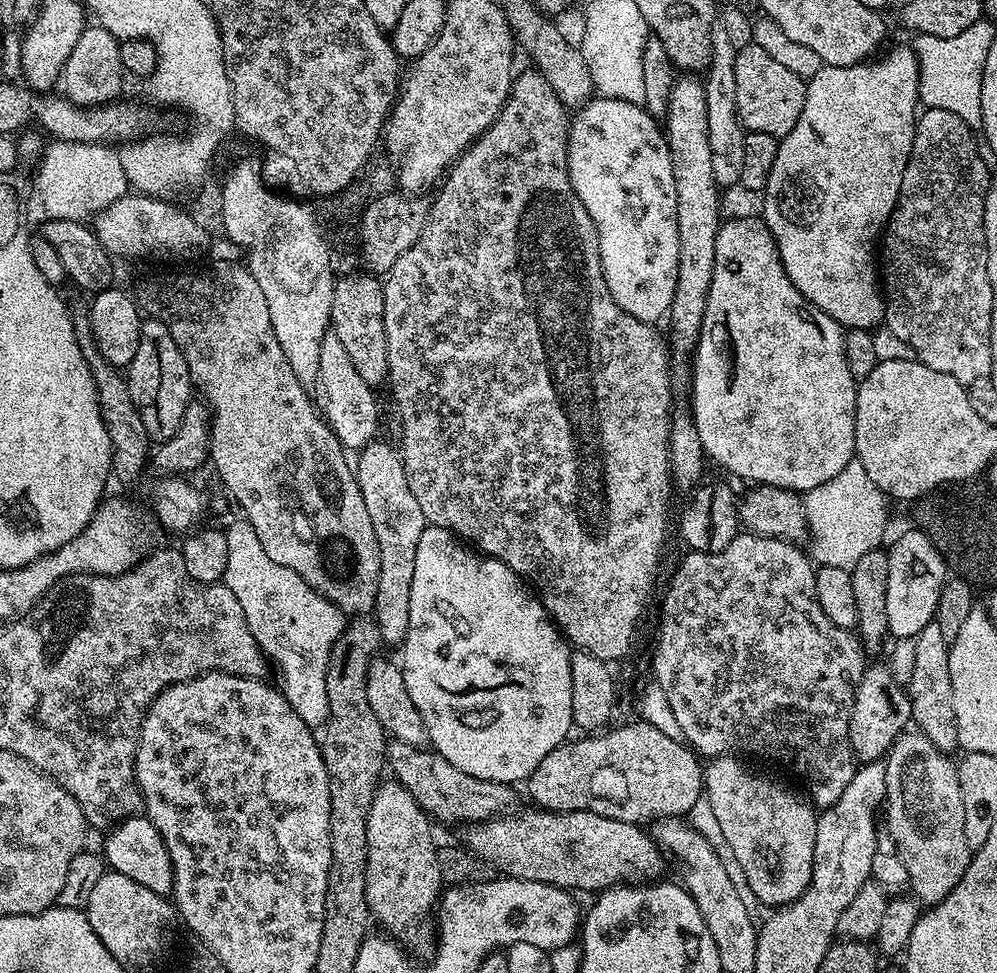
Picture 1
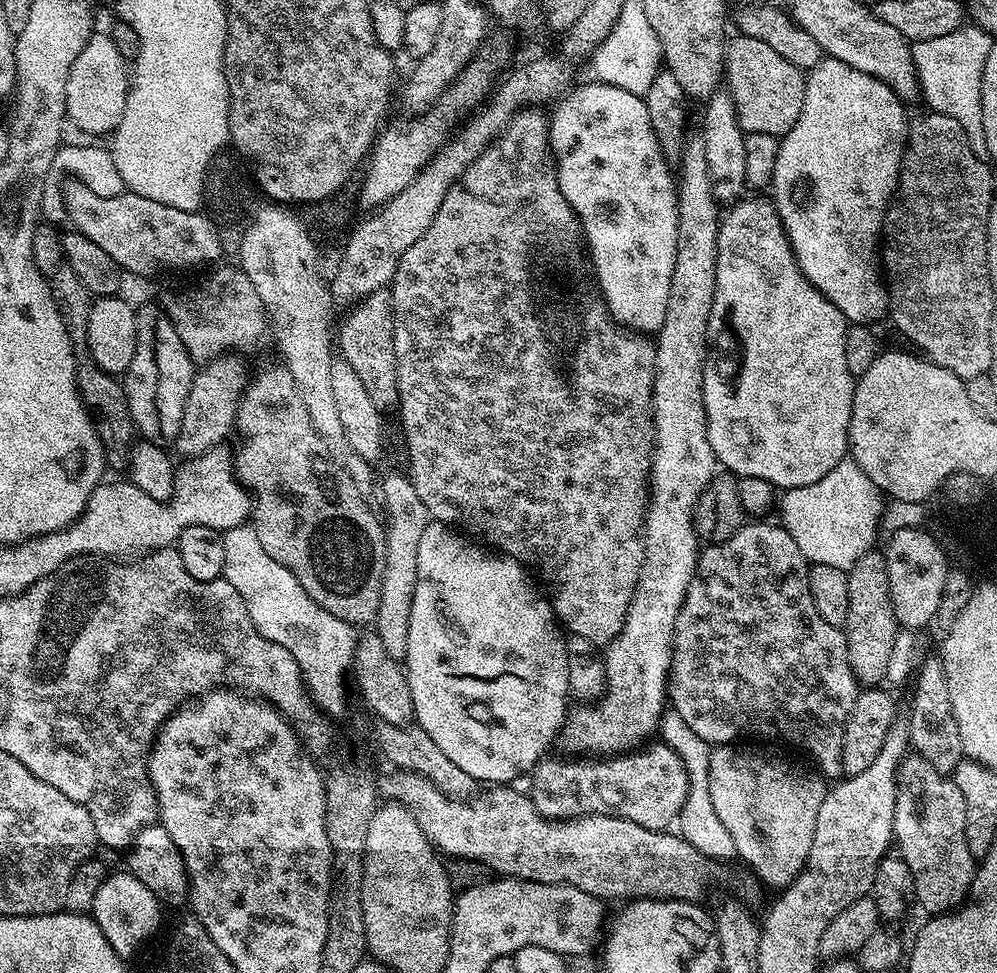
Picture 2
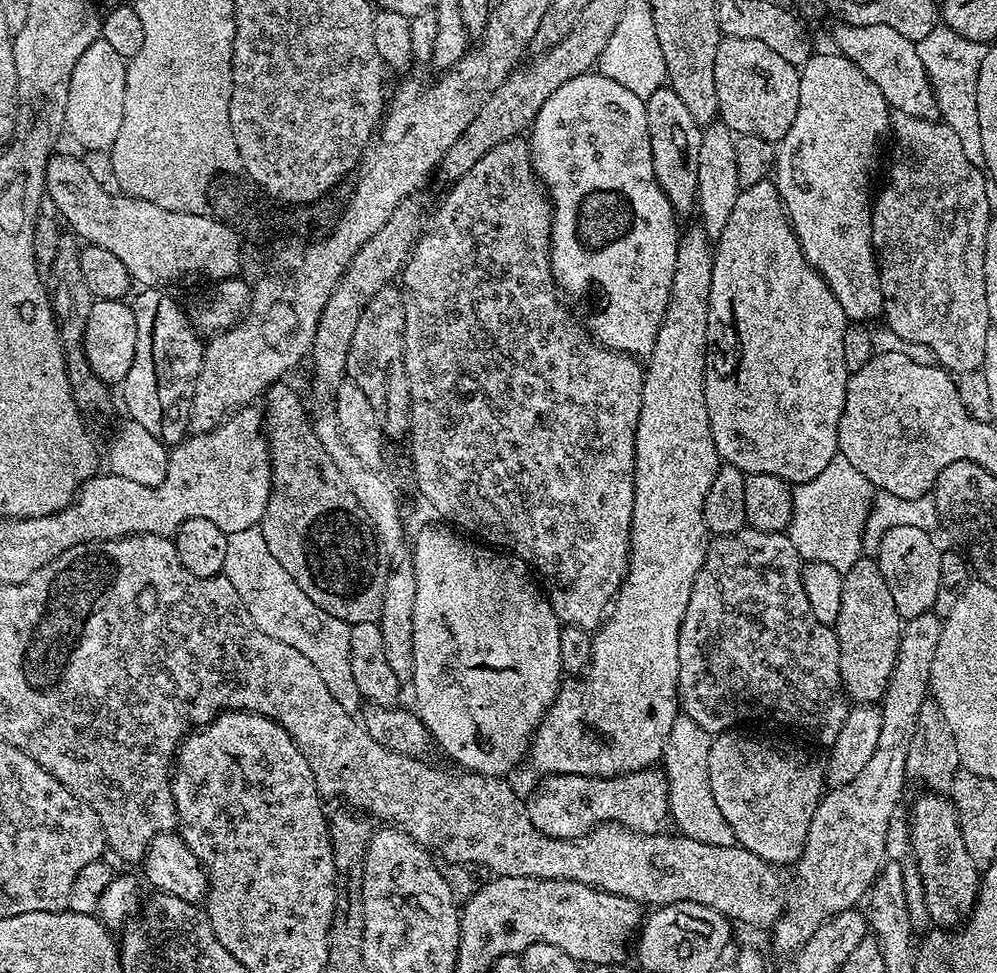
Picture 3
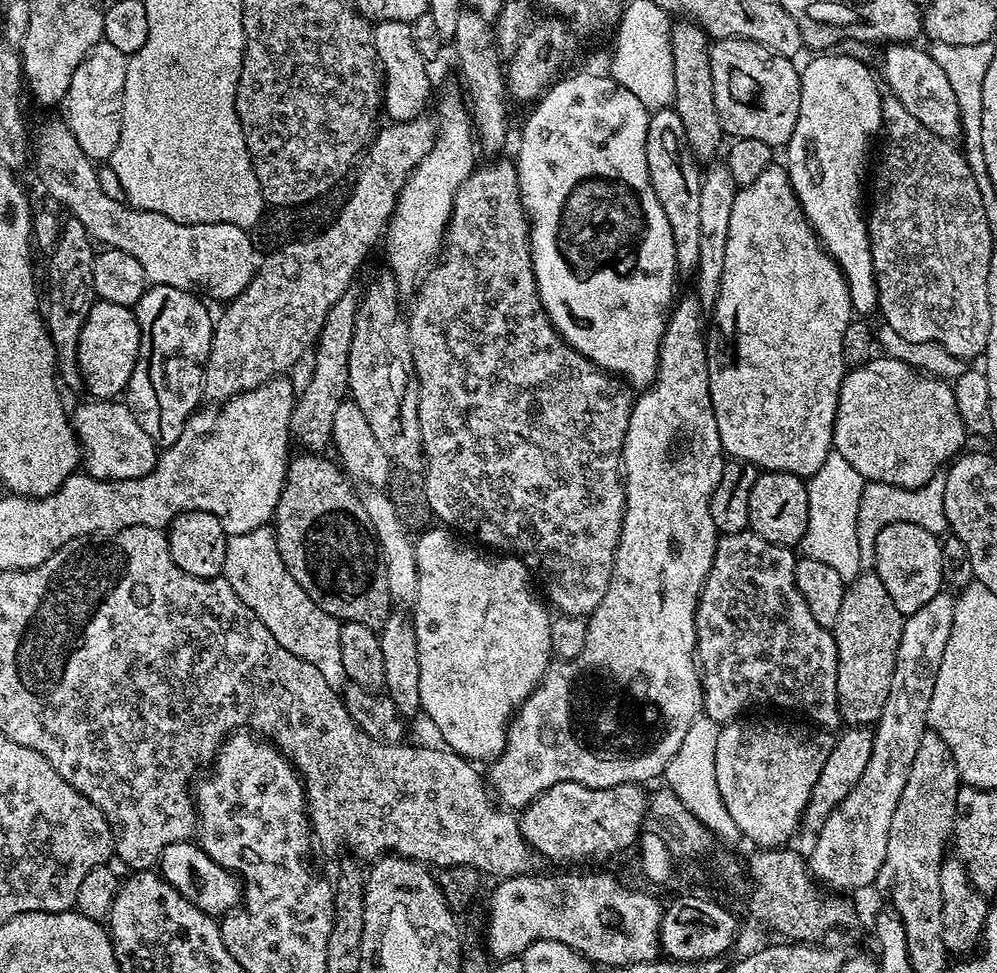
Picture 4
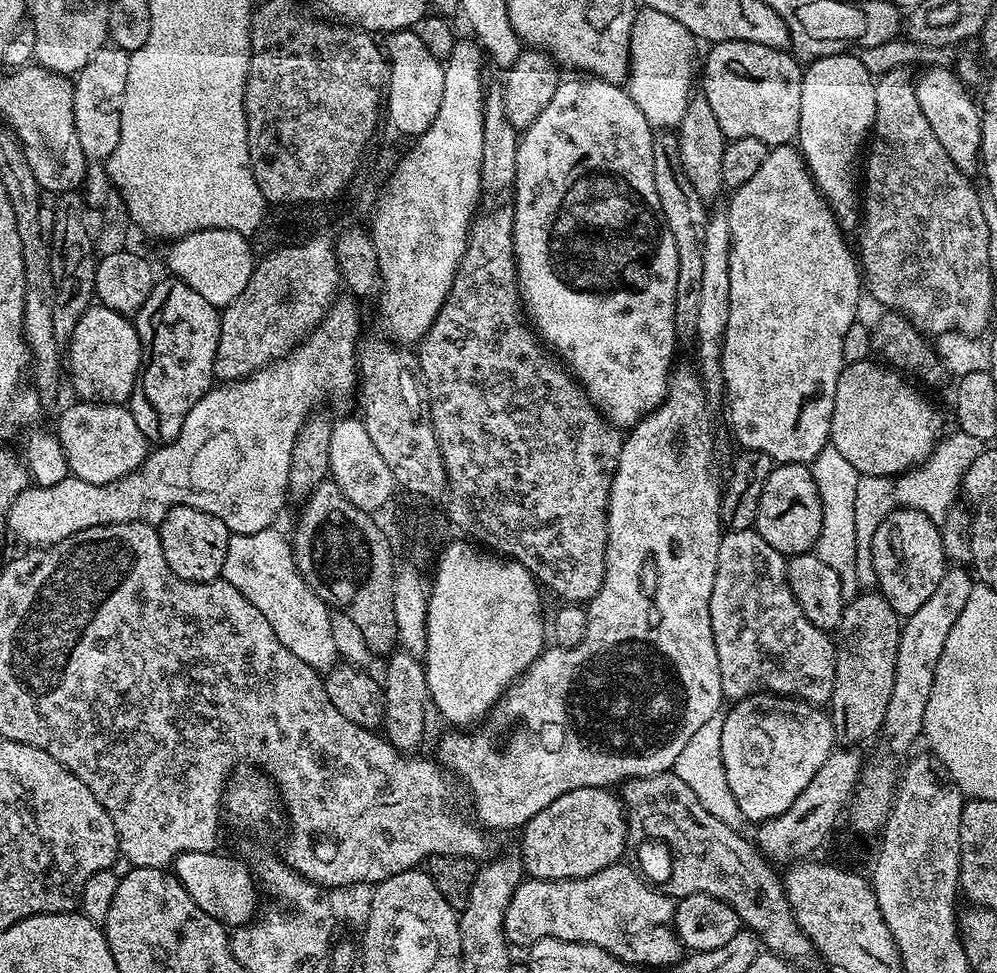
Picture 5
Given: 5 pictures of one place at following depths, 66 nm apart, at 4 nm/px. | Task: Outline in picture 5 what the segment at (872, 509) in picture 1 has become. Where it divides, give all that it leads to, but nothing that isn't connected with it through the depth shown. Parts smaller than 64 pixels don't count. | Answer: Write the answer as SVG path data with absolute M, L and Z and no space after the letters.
M829 444L819 451L810 465L812 477L818 486L819 500L822 502L822 530L814 549L815 555L830 566L842 582L842 596L847 602L859 595L857 570L854 560L857 558L857 543L855 541L854 503L857 493L859 472L850 465L836 447Z

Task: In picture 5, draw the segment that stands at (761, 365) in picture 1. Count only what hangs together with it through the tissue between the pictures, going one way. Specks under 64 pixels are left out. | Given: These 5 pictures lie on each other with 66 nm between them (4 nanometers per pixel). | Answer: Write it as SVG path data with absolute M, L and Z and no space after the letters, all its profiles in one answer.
M778 144L769 147L766 154L766 162L762 162L762 166L754 173L754 178L750 178L750 182L746 182L746 186L735 189L731 193L732 201L726 204L728 210L728 221L730 222L730 316L726 322L726 334L724 335L724 349L722 350L722 378L724 379L724 391L726 393L726 409L728 408L728 420L732 423L732 432L736 435L736 440L741 445L741 449L749 452L761 452L771 458L776 464L806 464L811 465L812 460L819 451L830 444L830 418L834 410L834 390L838 386L838 378L840 371L844 369L845 363L842 358L842 337L846 334L846 330L850 330L850 326L857 323L858 316L856 311L860 308L860 292L862 296L862 269L858 263L858 256L855 251L848 249L848 244L844 241L846 236L845 229L841 228L839 220L837 220L832 209L821 196L820 191L816 189L816 183L812 181L812 176L808 173L808 167L804 161L804 157L800 155L799 147L792 144Z

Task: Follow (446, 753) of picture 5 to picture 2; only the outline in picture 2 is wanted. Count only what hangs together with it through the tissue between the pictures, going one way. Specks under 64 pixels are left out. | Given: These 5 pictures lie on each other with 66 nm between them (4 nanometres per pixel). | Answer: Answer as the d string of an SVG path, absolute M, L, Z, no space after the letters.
M689 139L680 153L676 205L678 246L674 278L670 278L666 318L654 336L654 447L648 512L644 515L644 561L624 628L602 652L608 687L595 703L577 703L560 729L558 744L568 754L591 754L596 758L623 754L633 751L643 736L651 732L653 735L659 729L660 717L666 711L674 626L702 551L696 530L696 503L718 472L706 426L704 359L708 353L708 323L716 285L722 210L710 186L703 139Z

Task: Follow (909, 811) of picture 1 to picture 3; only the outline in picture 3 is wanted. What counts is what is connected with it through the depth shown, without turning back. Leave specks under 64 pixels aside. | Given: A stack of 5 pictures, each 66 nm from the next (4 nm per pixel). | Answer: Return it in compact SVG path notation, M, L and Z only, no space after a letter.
M928 794L916 808L914 844L924 878L924 901L931 923L940 930L956 930L971 916L980 894L981 869L970 858L966 842L962 842L960 813L944 794Z

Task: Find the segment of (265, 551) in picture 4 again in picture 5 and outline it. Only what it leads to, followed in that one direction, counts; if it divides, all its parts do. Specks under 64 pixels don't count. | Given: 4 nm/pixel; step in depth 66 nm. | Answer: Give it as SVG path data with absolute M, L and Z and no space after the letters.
M273 526L258 530L254 534L229 535L222 579L230 582L234 590L241 592L254 606L258 606L258 610L262 610L262 615L266 622L270 622L274 634L278 634L278 642L282 642L282 646L286 646L290 654L298 654L298 658L302 658L302 662L306 662L311 668L327 670L338 660L334 638L330 636L332 612L329 605L325 604L322 598L318 598L316 591L301 578L299 570L296 569L296 558L292 555L289 537L283 536L278 529L279 527Z

